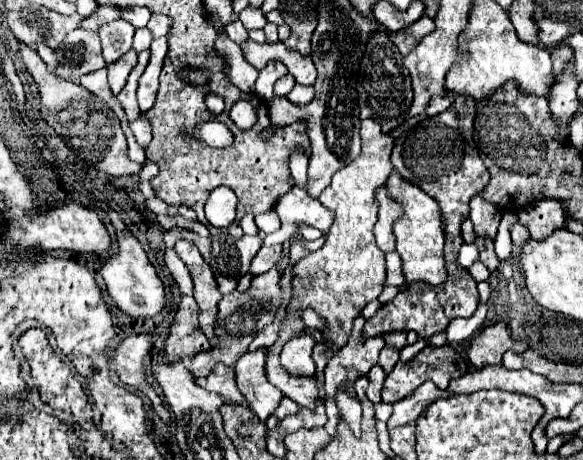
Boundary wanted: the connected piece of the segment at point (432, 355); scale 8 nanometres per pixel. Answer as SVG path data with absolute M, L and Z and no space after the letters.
M443 345L443 347L425 347L423 351L417 353L415 359L407 361L407 363L397 363L395 369L387 375L385 385L383 385L383 403L395 403L401 401L403 397L407 397L409 393L413 393L421 383L425 381L433 381L439 389L447 389L451 379L457 379L461 375L465 375L469 371L467 361L451 347L451 345Z

